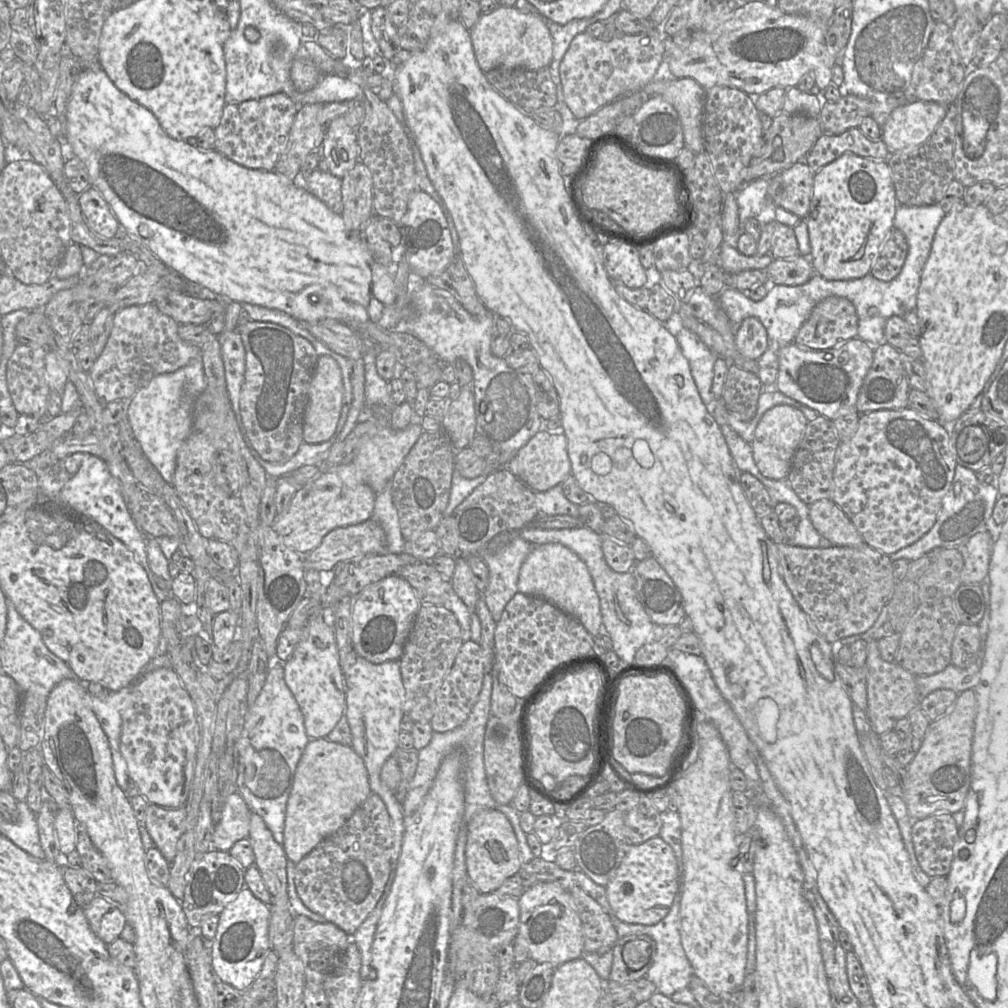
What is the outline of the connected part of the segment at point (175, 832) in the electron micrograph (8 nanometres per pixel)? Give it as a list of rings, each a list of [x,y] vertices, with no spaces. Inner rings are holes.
[[[148,804],[145,812],[145,825],[154,845],[161,851],[169,863],[176,856],[177,843],[186,823],[186,809],[164,808],[156,804]]]

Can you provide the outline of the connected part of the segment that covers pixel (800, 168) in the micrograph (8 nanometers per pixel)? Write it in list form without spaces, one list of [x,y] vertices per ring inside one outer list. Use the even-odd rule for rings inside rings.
[[[801,160],[769,177],[768,216],[774,219],[775,207],[779,206],[804,219],[809,212],[814,174],[805,160]]]

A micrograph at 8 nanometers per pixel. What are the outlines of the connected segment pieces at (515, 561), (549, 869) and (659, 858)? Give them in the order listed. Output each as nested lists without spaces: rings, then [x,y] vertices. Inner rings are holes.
[[[519,536],[495,553],[483,553],[478,555],[483,558],[489,570],[489,581],[485,592],[482,594],[487,607],[497,623],[502,613],[518,592],[518,579],[521,566],[533,545]]]
[[[540,857],[523,864],[517,874],[525,890],[539,882],[555,882],[567,891],[577,886],[575,871],[563,870],[555,862]]]
[[[659,836],[631,846],[605,889],[619,920],[629,924],[657,924],[668,914],[679,889],[677,860],[672,848]]]

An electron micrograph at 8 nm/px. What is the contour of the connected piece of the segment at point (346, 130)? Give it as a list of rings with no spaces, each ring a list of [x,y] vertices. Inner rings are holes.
[[[343,116],[336,117],[327,125],[320,149],[328,165],[329,172],[342,179],[359,161],[356,129],[351,128]]]

